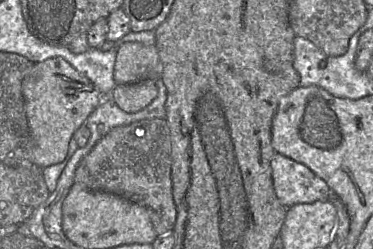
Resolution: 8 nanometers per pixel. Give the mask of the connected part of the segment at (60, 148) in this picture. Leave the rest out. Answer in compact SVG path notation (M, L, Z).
M61 57L35 63L23 79L22 93L29 126L28 160L40 169L65 159L74 133L103 100L92 82Z

